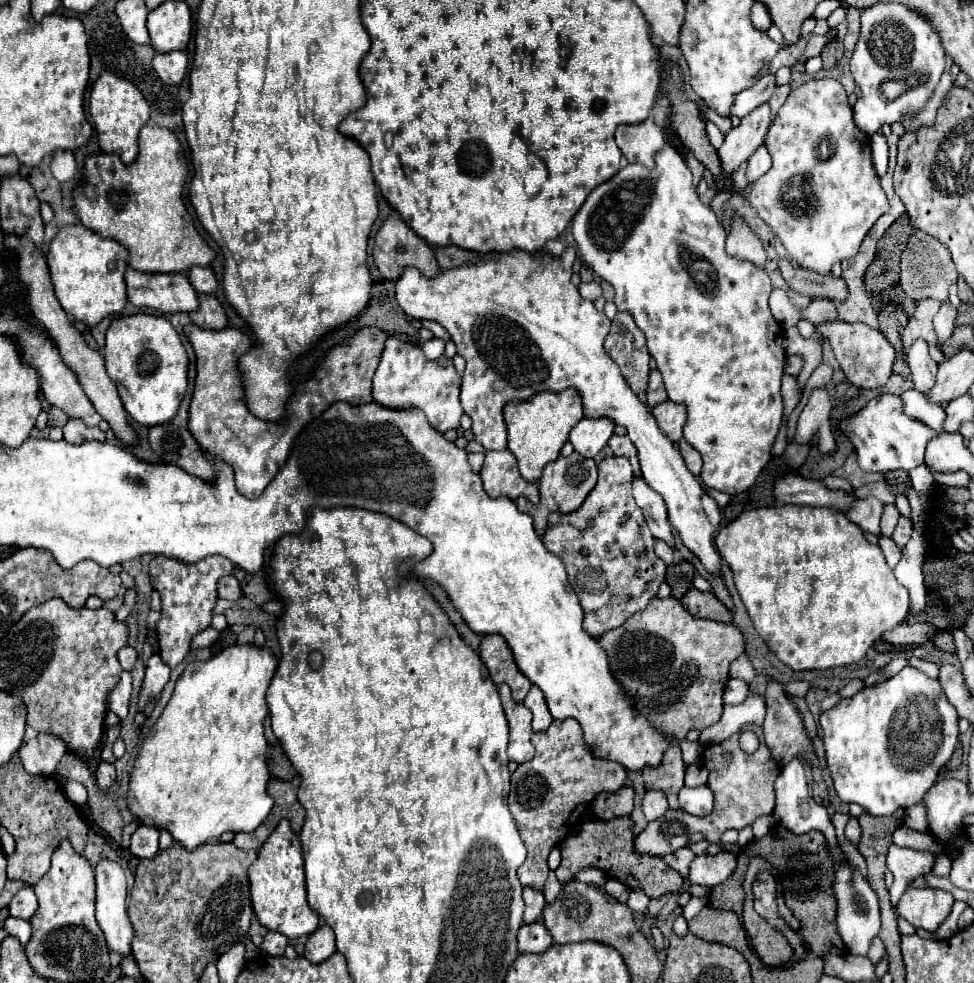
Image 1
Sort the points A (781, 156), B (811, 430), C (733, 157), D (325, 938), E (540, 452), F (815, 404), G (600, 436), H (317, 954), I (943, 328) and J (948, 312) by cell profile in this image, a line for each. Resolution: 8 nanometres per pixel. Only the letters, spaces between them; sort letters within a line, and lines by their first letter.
A
B F
C
D H
E
G
I J

